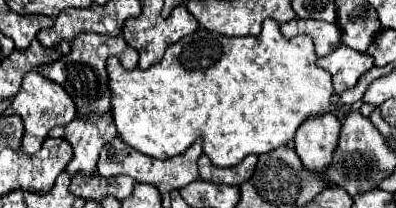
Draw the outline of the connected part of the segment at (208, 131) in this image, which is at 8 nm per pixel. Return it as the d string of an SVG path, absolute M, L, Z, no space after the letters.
M267 18L263 22L263 30L259 36L239 36L239 38L229 38L229 36L221 36L217 32L209 32L205 30L203 26L199 26L199 30L195 34L189 34L185 38L181 38L179 42L175 42L173 46L169 46L169 50L165 52L163 60L153 64L151 68L147 70L131 70L127 72L121 62L115 58L115 56L109 56L107 58L107 74L109 74L109 90L111 90L111 112L113 112L113 120L115 120L115 126L117 126L117 132L121 136L121 140L125 144L129 144L131 148L135 148L137 152L141 154L147 154L151 158L159 158L159 160L165 160L165 158L173 158L173 156L179 156L183 154L195 138L203 138L203 144L205 144L205 156L219 168L225 168L225 166L237 166L245 156L249 154L265 154L265 152L271 152L275 150L277 146L283 146L287 142L293 140L295 136L295 130L299 128L299 124L303 120L307 120L309 116L317 116L317 114L323 114L323 112L331 112L331 96L333 96L333 84L331 84L331 76L319 68L315 64L317 56L315 56L315 50L313 50L313 42L309 36L295 36L291 40L283 38L281 32L279 32L279 22L273 22L271 18Z

